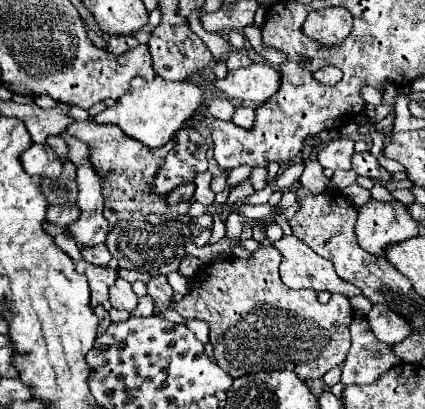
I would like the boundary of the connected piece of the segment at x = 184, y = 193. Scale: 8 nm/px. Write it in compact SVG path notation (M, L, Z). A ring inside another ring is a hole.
M189 182L189 184L183 184L183 186L175 188L175 190L167 196L167 200L169 200L169 204L189 202L189 200L193 200L193 194L195 194L195 182Z

